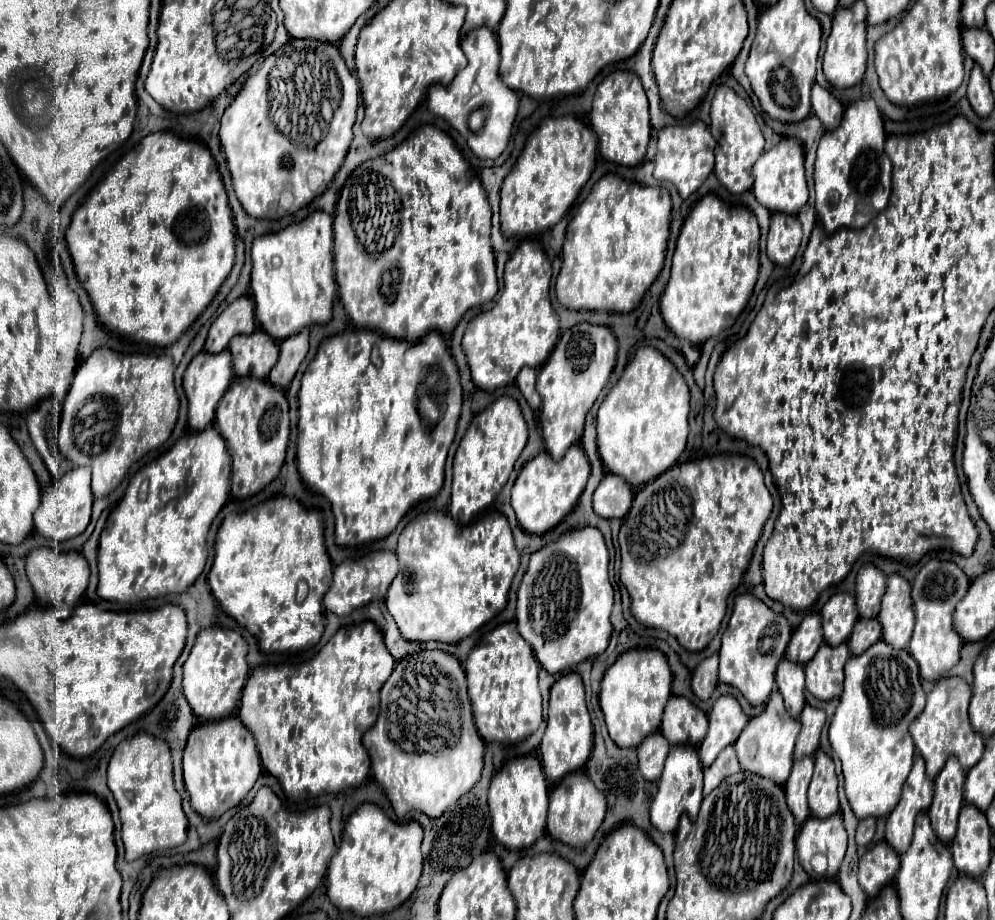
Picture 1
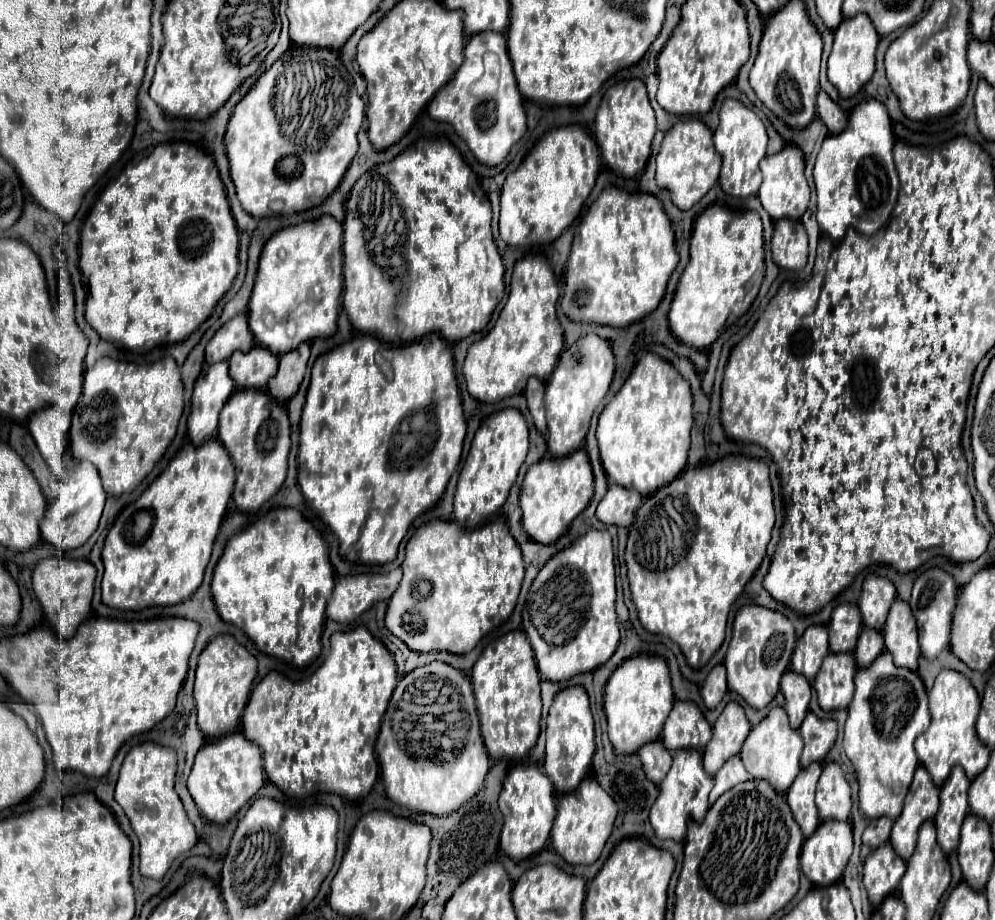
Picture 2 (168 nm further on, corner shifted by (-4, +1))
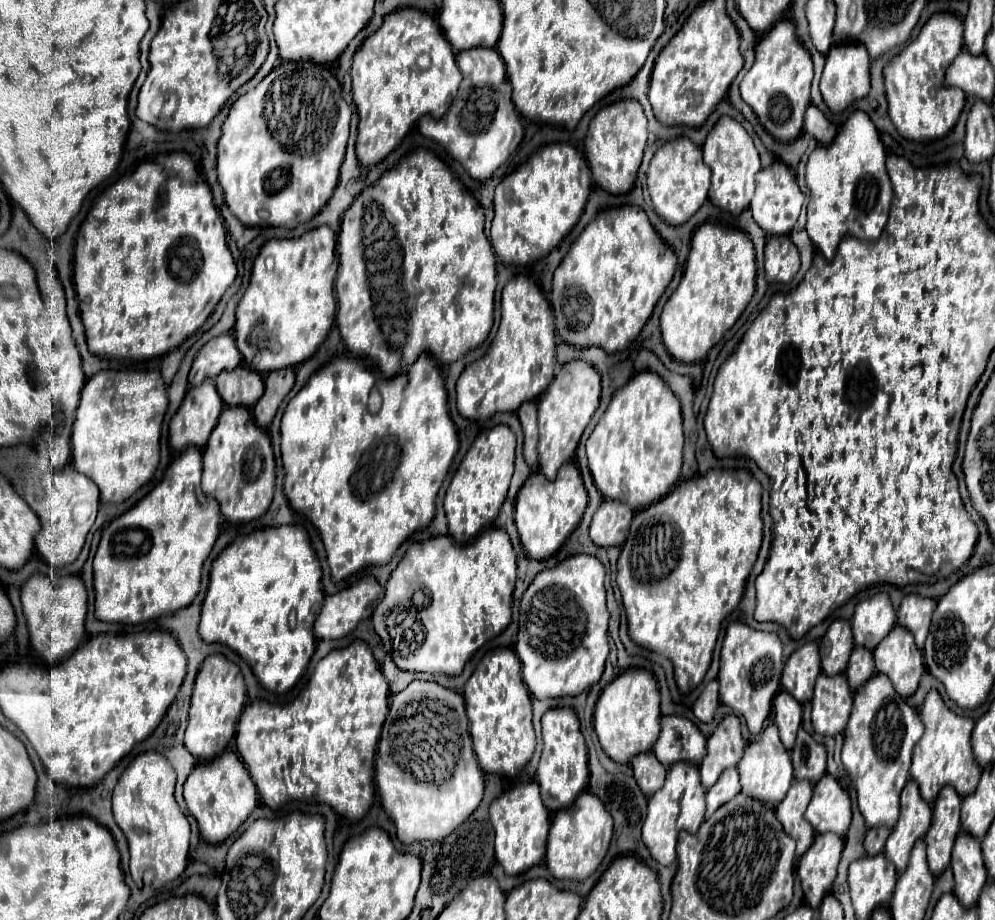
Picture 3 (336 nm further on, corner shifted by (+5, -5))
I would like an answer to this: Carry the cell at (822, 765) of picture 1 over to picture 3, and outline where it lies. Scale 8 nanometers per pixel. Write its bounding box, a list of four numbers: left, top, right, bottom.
[805,774,851,836]

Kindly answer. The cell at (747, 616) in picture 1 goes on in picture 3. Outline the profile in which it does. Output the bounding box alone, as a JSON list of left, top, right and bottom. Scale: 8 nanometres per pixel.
[719,622,783,734]

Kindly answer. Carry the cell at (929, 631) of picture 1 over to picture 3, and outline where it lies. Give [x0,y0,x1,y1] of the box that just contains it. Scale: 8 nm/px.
[897,594,937,650]

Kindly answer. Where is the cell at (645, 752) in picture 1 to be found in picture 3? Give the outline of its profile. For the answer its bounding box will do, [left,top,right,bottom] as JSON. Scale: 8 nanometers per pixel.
[631,752,667,796]

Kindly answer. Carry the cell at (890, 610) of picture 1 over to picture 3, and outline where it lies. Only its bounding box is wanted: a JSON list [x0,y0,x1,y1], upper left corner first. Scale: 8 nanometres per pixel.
[873,626,925,698]

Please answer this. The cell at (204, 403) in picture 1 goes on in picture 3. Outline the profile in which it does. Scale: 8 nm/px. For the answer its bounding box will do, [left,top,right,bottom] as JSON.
[169,378,223,450]

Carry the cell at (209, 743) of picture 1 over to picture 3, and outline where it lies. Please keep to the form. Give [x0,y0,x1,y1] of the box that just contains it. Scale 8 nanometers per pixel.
[183,750,257,844]

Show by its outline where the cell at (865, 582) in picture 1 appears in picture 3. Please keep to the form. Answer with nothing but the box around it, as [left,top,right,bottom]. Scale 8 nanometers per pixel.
[851,592,895,650]

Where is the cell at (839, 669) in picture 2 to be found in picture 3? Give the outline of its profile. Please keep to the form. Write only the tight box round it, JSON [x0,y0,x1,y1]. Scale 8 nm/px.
[813,674,851,736]

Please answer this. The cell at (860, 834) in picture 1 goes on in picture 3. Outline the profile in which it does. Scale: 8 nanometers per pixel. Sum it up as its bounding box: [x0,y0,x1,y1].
[863,826,891,856]

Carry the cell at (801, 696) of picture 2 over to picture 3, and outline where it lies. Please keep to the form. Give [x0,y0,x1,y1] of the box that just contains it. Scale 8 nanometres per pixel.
[773,690,801,750]

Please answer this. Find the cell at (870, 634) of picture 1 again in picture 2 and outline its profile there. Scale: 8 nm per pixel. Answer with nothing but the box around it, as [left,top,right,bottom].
[854,628,884,668]

